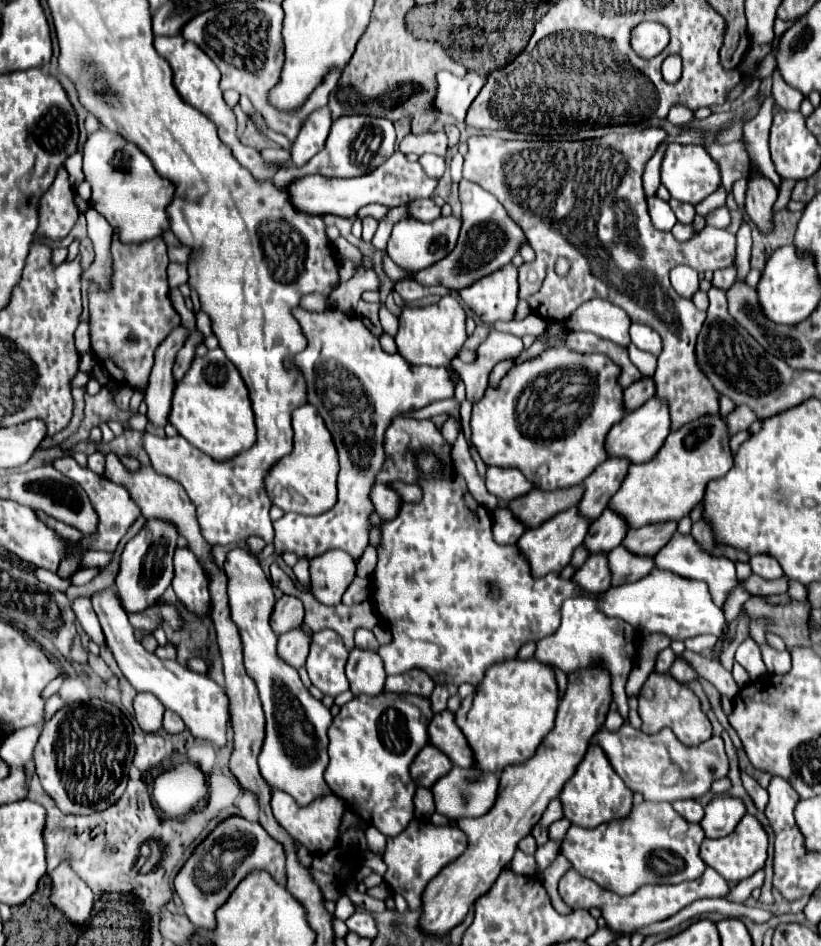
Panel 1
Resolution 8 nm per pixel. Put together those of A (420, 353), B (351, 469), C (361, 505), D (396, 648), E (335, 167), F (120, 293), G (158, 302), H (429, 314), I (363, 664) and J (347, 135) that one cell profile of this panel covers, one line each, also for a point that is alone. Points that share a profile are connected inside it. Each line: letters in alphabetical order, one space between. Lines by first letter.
A H
B C
D
E J
F G
I

